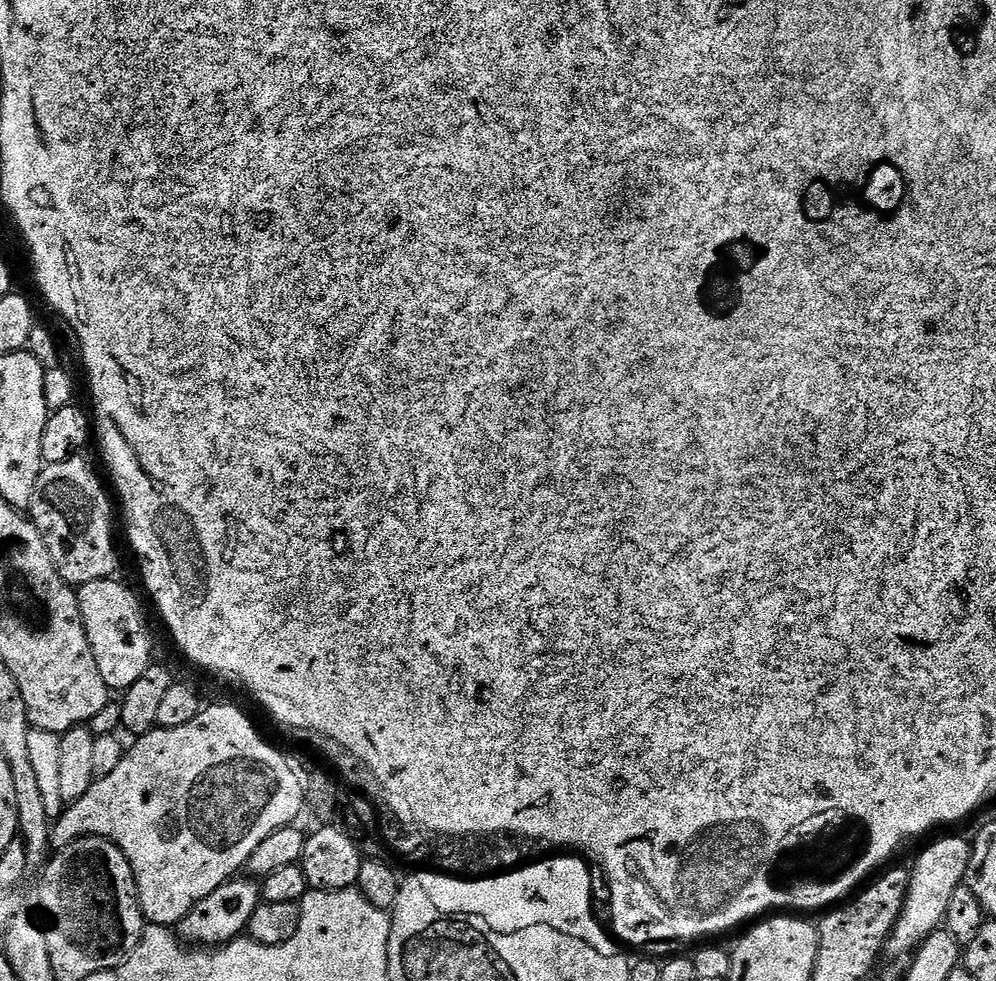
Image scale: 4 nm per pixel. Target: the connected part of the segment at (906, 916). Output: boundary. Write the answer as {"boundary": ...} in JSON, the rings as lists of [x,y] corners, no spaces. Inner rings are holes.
{"boundary":[[[948,836],[945,840],[930,845],[917,858],[916,865],[911,865],[908,893],[904,899],[902,914],[888,938],[887,955],[907,957],[915,953],[921,942],[943,925],[946,906],[950,906],[954,890],[958,890],[965,883],[971,853],[972,845],[967,839],[964,841],[960,836]]]}

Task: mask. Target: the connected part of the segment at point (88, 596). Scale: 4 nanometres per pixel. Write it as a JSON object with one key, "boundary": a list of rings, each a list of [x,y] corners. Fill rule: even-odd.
{"boundary":[[[109,578],[107,580],[99,580],[98,582],[86,582],[79,585],[76,597],[78,598],[78,606],[80,607],[80,613],[82,614],[82,622],[86,626],[86,638],[90,642],[90,650],[94,650],[94,662],[98,662],[98,671],[102,673],[102,678],[106,682],[106,686],[110,690],[123,690],[134,686],[134,682],[138,682],[138,678],[142,678],[142,674],[146,674],[146,670],[154,662],[154,656],[152,656],[152,636],[148,633],[148,620],[144,617],[144,608],[140,605],[140,600],[127,588],[124,584],[119,584],[119,579]]]}

